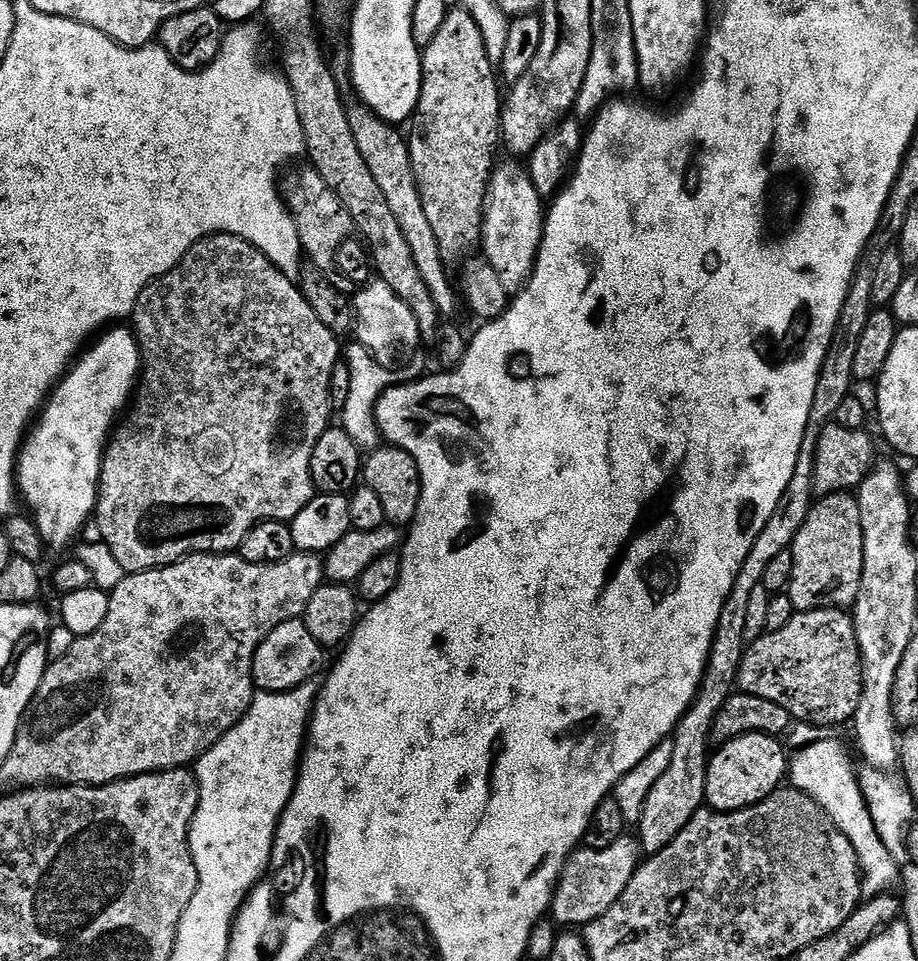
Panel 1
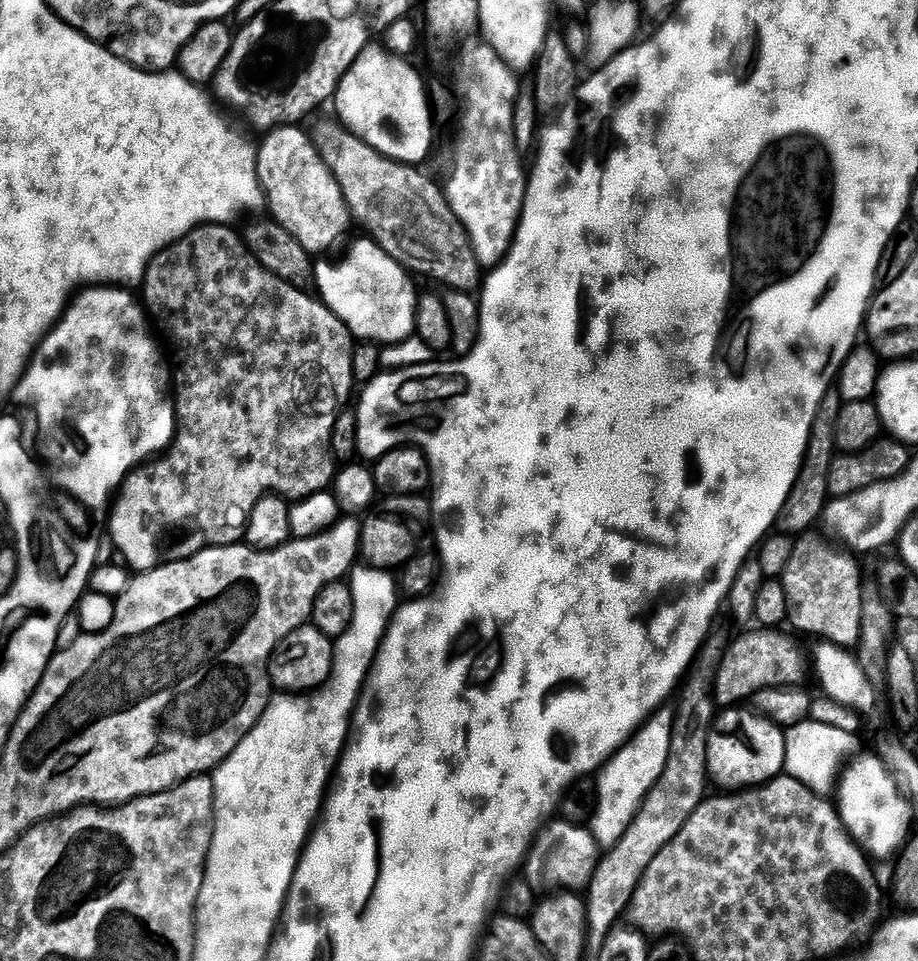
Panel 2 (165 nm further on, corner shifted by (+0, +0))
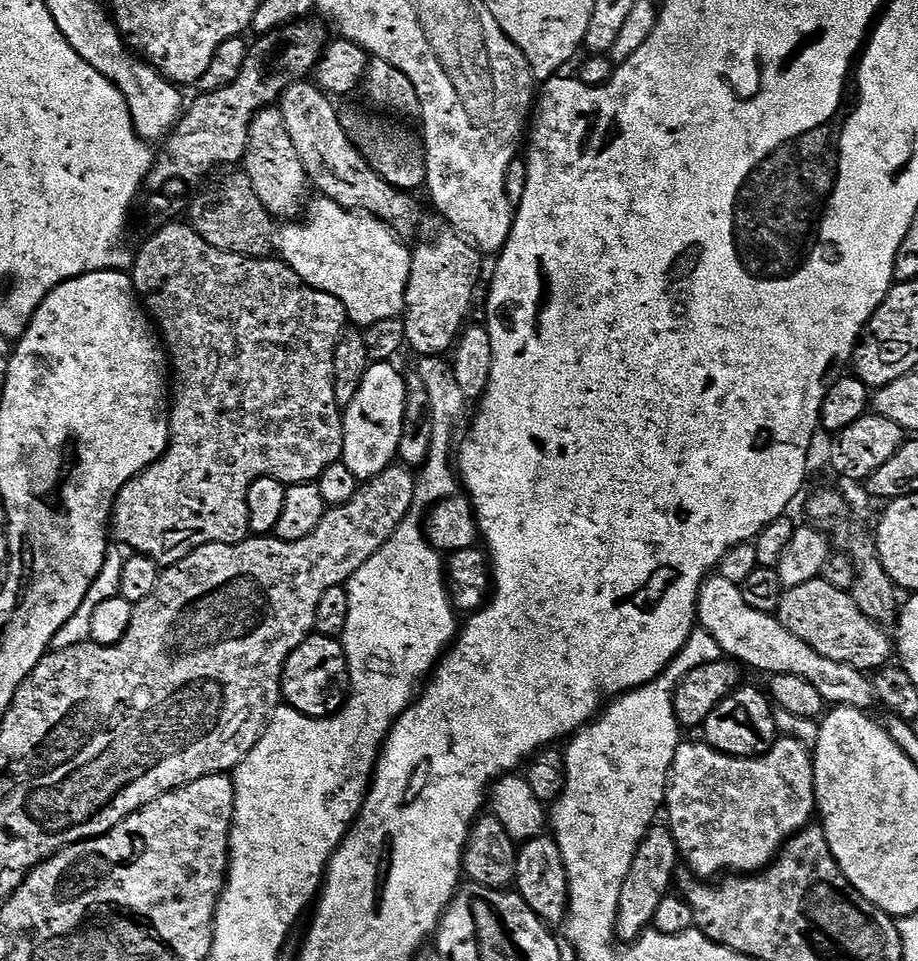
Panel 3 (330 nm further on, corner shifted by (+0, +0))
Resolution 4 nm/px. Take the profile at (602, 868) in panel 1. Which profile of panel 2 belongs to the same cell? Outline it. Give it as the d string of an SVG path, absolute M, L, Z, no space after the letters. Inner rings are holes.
M563 818L553 819L540 829L539 836L532 842L532 849L522 868L522 876L536 894L557 892L583 893L594 878L594 870L602 855L601 845L597 844L587 827L567 824Z

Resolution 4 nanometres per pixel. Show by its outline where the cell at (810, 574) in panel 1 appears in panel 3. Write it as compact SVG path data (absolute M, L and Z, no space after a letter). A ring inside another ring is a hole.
M823 578L787 589L780 599L778 619L790 634L802 638L806 646L818 650L824 658L849 664L859 672L875 674L891 661L888 659L893 659L893 637L858 610L851 592L838 590Z

